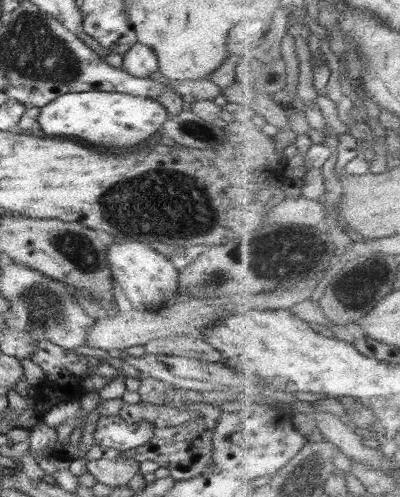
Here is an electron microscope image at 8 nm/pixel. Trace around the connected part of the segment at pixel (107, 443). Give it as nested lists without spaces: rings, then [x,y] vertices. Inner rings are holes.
[[[118,415],[102,417],[97,421],[93,433],[95,443],[101,447],[130,452],[131,448],[138,448],[152,438],[152,423],[148,421],[128,425]]]

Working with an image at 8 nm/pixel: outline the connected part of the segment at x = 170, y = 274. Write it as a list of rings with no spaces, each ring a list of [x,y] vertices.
[[[116,240],[108,246],[106,260],[112,277],[119,282],[134,309],[158,311],[178,302],[175,294],[178,289],[179,272],[170,257],[158,253],[150,245],[136,241]]]

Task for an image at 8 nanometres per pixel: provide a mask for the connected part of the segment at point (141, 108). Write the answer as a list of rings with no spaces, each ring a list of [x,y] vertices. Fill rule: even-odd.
[[[116,91],[68,92],[40,108],[36,126],[48,136],[68,139],[74,136],[92,146],[102,146],[110,152],[118,152],[116,148],[128,148],[140,144],[142,140],[156,140],[162,123],[168,120],[169,115],[160,102],[148,97]]]

